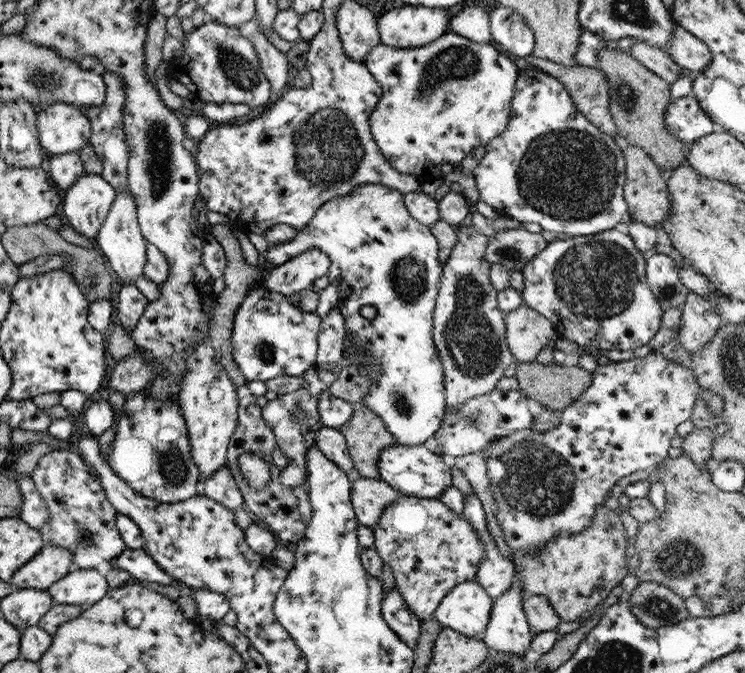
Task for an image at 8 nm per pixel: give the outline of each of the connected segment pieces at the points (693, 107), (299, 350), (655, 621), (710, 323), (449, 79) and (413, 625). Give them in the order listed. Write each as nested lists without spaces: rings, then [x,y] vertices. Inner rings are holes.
[[[692,95],[670,102],[664,112],[664,121],[668,133],[687,144],[718,129],[712,117],[706,114],[698,99]]]
[[[257,269],[251,276],[255,284],[234,320],[232,354],[245,380],[266,383],[279,376],[300,377],[314,364],[319,350],[322,317],[308,313],[288,302],[286,296],[271,292],[264,284],[266,277]]]
[[[640,582],[625,598],[630,603],[632,615],[648,627],[672,626],[690,619],[685,599],[672,589],[656,583]]]
[[[717,290],[716,297],[711,295],[708,299],[702,299],[696,294],[690,293],[685,304],[681,308],[681,330],[678,334],[682,346],[690,352],[690,355],[696,352],[702,352],[702,350],[706,348],[706,344],[716,336],[717,331],[727,323],[725,318],[716,311],[715,298],[719,298],[719,294],[722,293]]]
[[[452,32],[410,49],[393,48],[381,42],[368,52],[364,64],[382,89],[369,120],[374,141],[392,168],[414,175],[421,183],[441,177],[451,179],[472,149],[485,146],[504,133],[508,125],[519,68],[514,58],[501,52],[493,42],[477,43]]]
[[[396,586],[384,594],[381,613],[382,618],[396,632],[400,640],[406,643],[413,651],[416,650],[416,645],[421,635],[421,621],[404,604],[404,598],[402,598]]]

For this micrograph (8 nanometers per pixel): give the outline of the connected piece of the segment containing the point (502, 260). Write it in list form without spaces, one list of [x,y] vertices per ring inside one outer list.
[[[522,226],[504,229],[489,239],[485,260],[491,266],[504,266],[508,272],[517,270],[522,273],[528,262],[544,250],[548,243],[542,234],[526,231]]]

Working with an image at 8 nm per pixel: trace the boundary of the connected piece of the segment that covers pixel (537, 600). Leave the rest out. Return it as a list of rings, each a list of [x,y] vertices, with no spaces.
[[[523,594],[522,607],[524,607],[528,624],[534,637],[542,632],[554,631],[560,624],[560,617],[548,602],[548,599],[542,595]]]

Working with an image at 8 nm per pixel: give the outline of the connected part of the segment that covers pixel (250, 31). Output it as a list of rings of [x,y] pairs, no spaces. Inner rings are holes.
[[[256,18],[240,25],[240,34],[252,42],[257,53],[262,72],[268,77],[274,97],[280,95],[288,86],[288,58],[286,53],[277,50],[261,30]]]

